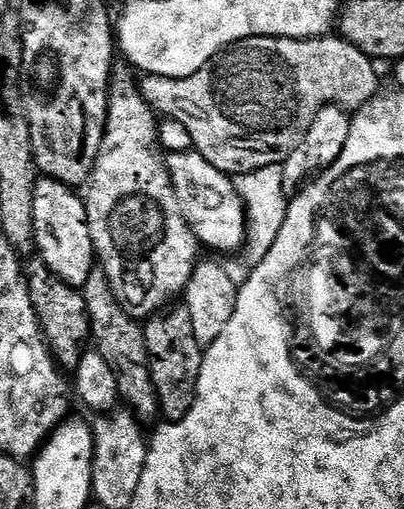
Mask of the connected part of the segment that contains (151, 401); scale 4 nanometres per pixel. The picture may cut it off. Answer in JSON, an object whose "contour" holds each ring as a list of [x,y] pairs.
{"contour":[[[95,272],[90,275],[84,293],[86,307],[90,313],[90,332],[95,347],[115,367],[121,399],[128,400],[127,405],[134,411],[139,421],[148,426],[150,422],[159,418],[161,405],[155,392],[153,374],[149,369],[145,329],[122,304],[114,290],[108,284],[104,284],[101,273]]]}

